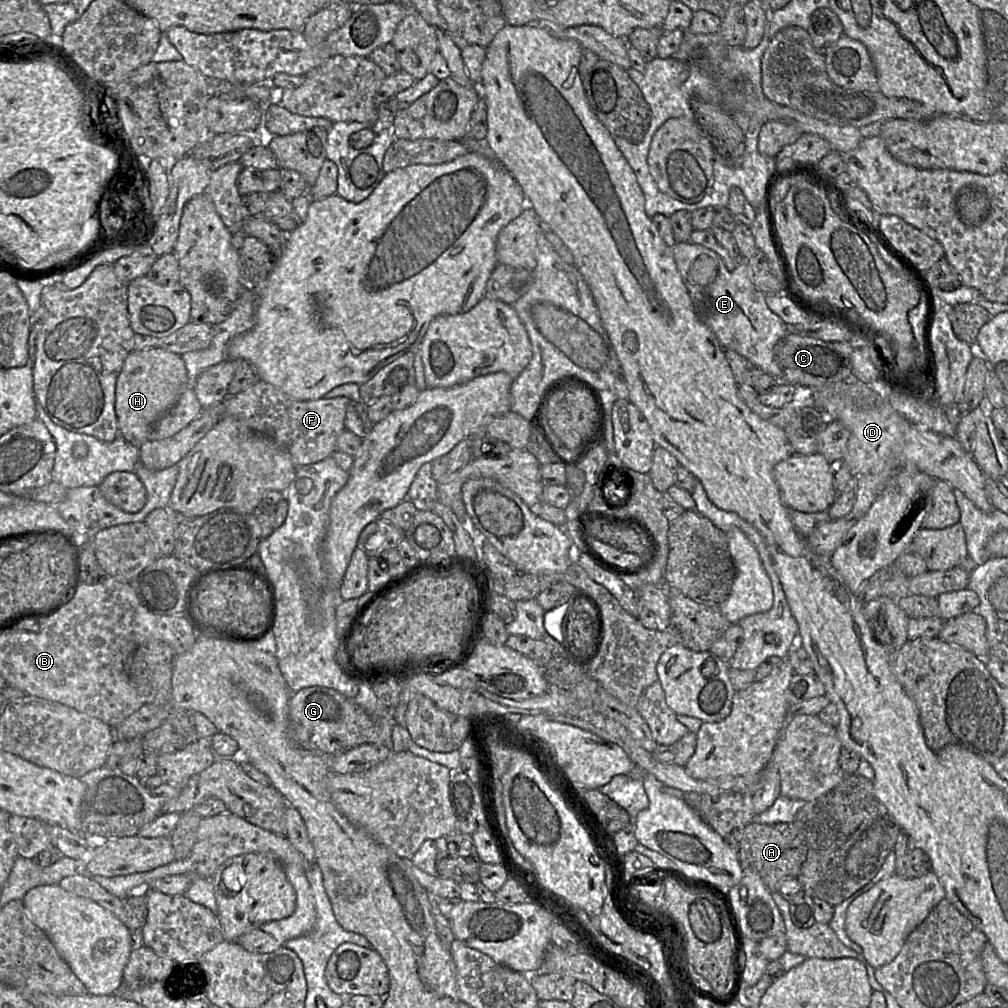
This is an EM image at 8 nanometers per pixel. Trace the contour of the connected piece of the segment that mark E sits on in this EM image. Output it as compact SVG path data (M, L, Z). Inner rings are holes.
M692 242L676 243L672 253L696 315L714 332L722 347L735 350L766 373L782 380L775 348L791 327L768 307L766 295L755 287L748 265L739 264L730 271L717 253ZM697 259L715 259L718 262L718 275L712 283L701 286L689 280L690 268Z

